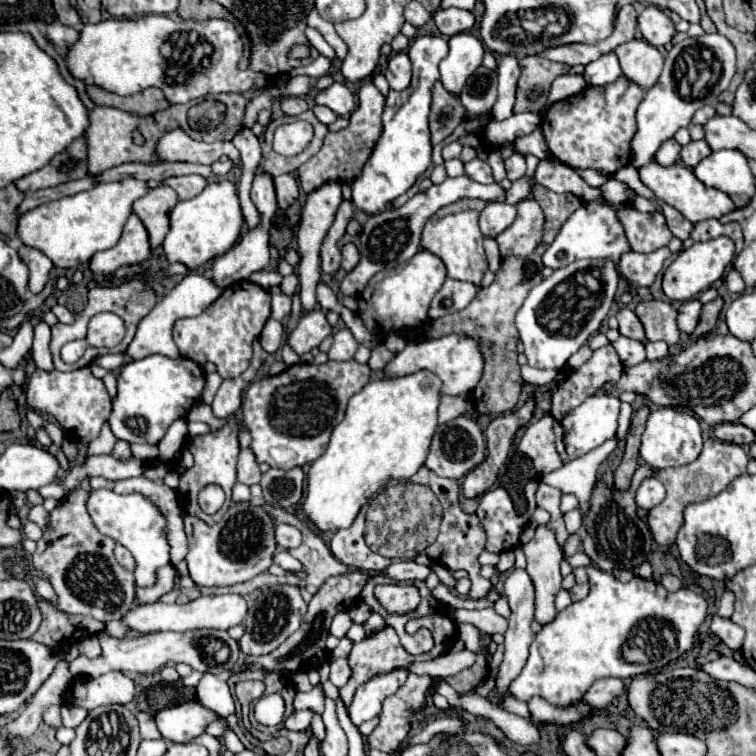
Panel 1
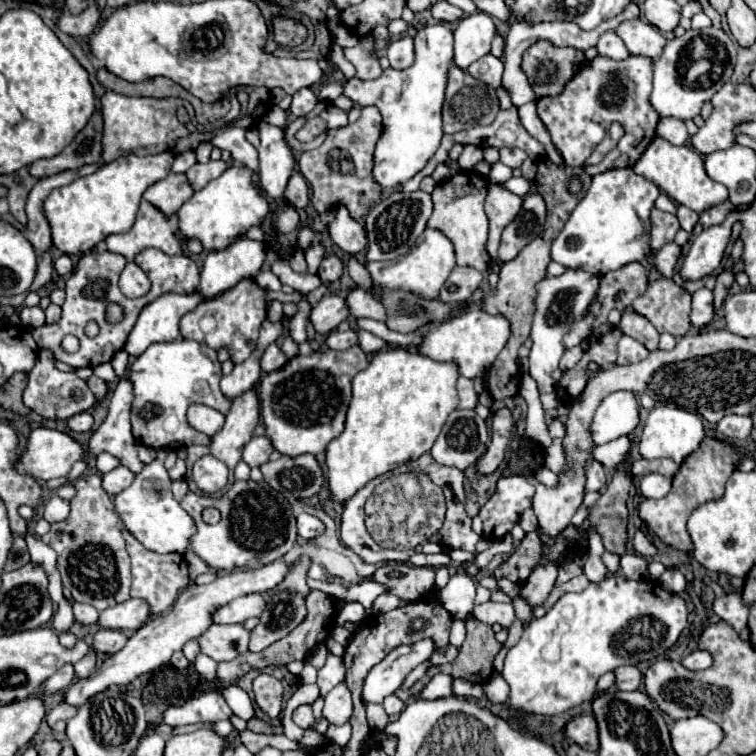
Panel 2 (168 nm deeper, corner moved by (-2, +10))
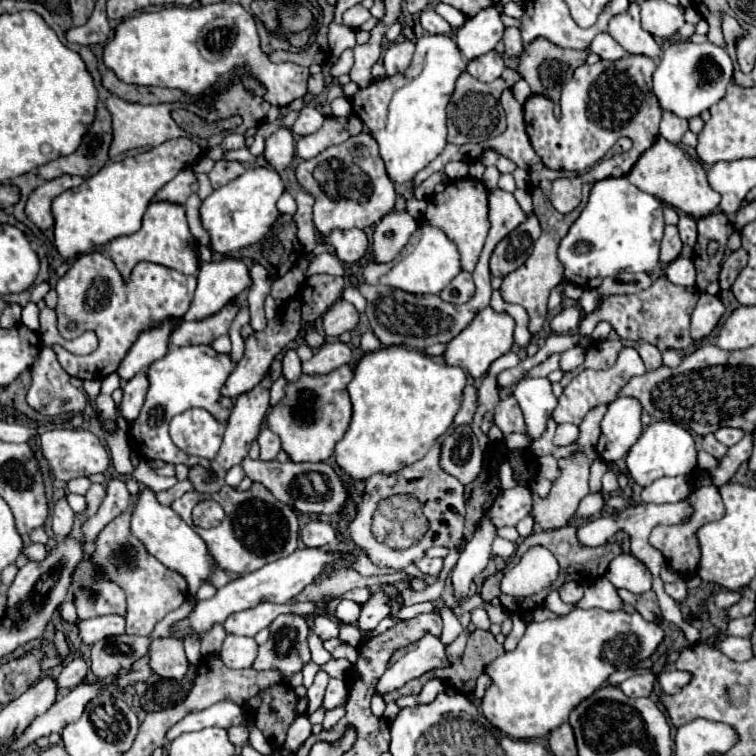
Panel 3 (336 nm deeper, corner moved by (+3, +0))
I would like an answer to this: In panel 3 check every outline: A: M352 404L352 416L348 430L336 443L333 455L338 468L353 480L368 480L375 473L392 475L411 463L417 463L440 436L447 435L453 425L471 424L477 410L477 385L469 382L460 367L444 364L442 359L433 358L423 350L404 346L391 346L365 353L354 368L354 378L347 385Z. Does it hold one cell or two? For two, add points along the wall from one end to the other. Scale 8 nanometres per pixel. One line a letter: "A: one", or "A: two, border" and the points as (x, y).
A: two, border (468, 381), (463, 386), (460, 404), (453, 416), (452, 422), (454, 424)

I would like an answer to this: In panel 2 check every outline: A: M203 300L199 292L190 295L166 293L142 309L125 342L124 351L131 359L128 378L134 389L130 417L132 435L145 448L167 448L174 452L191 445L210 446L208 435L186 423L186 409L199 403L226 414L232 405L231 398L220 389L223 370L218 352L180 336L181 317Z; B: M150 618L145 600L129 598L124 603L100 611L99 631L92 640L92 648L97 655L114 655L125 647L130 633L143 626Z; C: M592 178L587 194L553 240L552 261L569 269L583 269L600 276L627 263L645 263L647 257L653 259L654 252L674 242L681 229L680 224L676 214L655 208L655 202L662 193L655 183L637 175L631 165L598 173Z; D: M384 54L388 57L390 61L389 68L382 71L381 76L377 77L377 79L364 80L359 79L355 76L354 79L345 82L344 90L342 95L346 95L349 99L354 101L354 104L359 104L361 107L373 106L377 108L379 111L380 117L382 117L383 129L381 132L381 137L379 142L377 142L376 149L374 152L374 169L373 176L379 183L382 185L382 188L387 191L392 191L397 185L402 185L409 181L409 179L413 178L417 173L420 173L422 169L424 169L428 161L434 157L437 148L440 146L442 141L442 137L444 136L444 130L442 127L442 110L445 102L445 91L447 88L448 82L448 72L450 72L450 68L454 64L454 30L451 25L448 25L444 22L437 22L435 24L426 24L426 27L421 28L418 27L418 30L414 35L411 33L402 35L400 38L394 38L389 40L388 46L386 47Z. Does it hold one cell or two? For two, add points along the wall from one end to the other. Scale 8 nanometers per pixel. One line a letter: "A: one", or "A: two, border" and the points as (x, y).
A: two, border (180, 337), (170, 341), (155, 342), (141, 354), (131, 359)
B: two, border (100, 628), (120, 629), (129, 633)
C: two, border (654, 208), (650, 212), (651, 228), (649, 238), (653, 252)
D: two, border (413, 35), (414, 58), (411, 64), (405, 68), (392, 68), (390, 65)

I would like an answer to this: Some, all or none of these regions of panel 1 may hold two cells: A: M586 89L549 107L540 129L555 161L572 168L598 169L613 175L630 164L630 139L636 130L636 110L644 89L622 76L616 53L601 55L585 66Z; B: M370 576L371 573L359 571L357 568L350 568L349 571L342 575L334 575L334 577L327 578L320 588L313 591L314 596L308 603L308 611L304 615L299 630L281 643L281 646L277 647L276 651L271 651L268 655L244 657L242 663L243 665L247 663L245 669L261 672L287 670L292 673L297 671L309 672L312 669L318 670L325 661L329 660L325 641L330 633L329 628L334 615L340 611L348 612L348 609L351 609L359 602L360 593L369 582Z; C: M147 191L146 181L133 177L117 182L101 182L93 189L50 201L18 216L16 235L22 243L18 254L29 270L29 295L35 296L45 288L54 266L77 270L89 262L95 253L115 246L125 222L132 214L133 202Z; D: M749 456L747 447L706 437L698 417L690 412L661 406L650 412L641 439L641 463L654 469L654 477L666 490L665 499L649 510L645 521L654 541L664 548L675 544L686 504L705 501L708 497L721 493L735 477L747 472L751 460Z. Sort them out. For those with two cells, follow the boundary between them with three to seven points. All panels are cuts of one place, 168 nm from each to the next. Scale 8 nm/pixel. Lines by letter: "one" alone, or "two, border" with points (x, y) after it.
A: two, border (622, 76), (619, 76), (605, 86), (586, 87)
B: one
C: two, border (22, 245), (40, 250), (54, 265)
D: two, border (705, 436), (700, 453), (692, 461), (686, 464), (653, 468)

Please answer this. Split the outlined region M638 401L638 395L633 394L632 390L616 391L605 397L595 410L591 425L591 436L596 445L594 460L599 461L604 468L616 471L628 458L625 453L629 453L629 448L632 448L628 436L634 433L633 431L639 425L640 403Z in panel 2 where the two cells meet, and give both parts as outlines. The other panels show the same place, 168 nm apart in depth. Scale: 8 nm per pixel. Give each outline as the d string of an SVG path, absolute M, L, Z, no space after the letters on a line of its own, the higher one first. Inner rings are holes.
M632 390L616 391L603 399L595 410L591 425L596 447L634 433L640 419L638 401L638 395Z
M628 436L618 437L618 439L596 447L594 460L599 461L604 468L607 467L616 471L628 458L625 453L629 453L629 448L632 448L632 445Z

